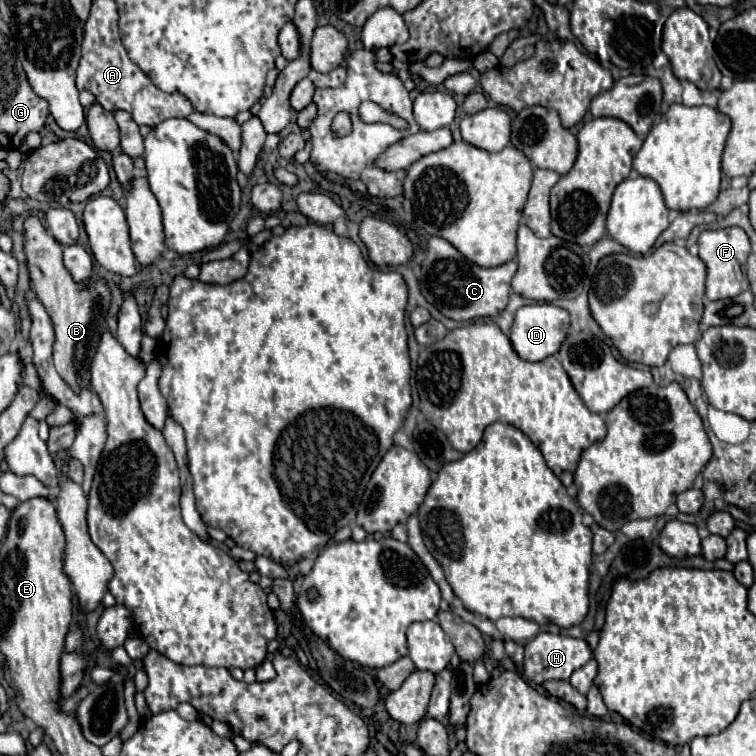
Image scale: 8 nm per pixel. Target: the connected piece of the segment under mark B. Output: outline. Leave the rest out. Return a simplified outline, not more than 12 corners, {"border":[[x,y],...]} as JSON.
{"border":[[42,221],[24,223],[30,279],[54,323],[54,367],[74,393],[106,323],[102,279],[74,283]]}

